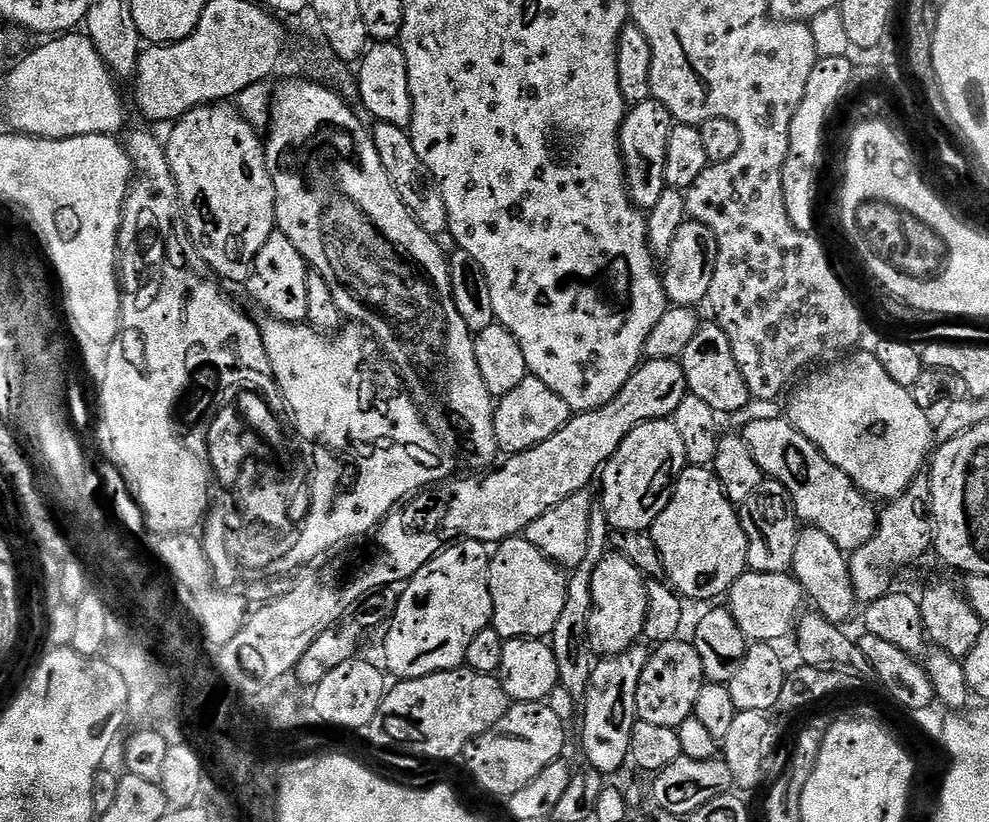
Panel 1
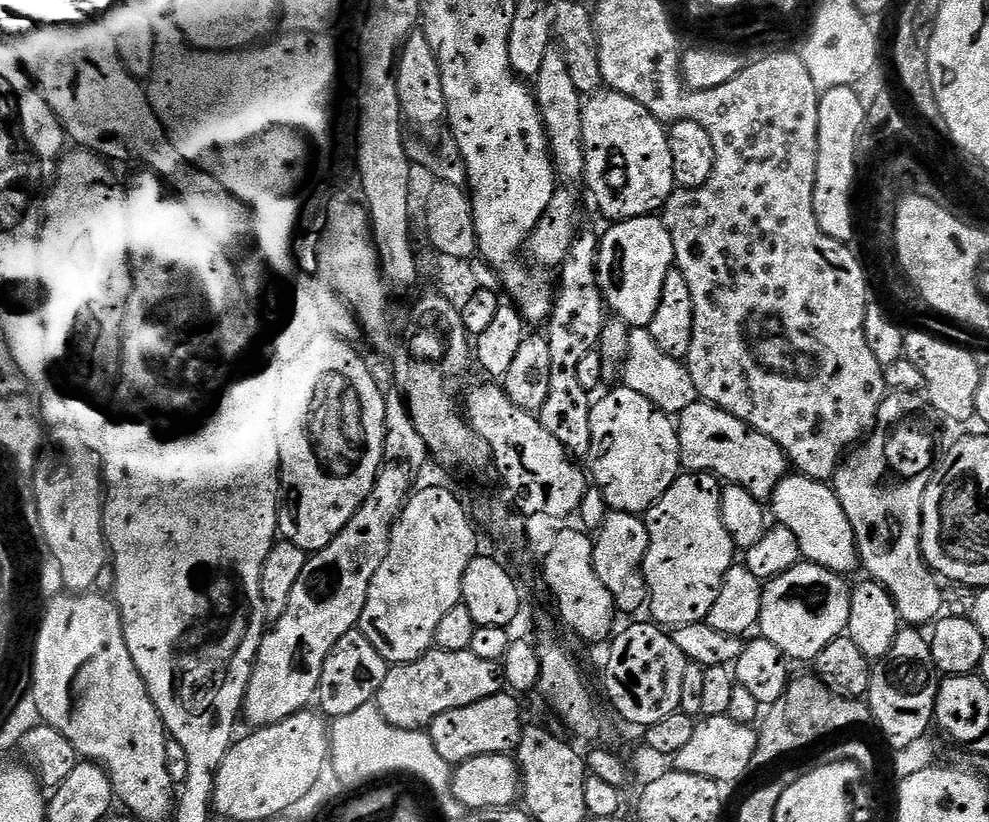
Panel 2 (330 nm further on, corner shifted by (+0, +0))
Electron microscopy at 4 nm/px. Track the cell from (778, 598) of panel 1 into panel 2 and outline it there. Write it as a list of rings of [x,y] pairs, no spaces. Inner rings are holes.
[[[801,562],[786,570],[786,574],[778,574],[774,579],[767,581],[762,594],[759,635],[765,640],[774,642],[774,646],[778,646],[778,650],[782,650],[782,654],[788,657],[789,661],[815,661],[816,656],[822,654],[826,646],[830,646],[830,642],[834,642],[848,631],[852,593],[850,584],[844,580],[847,579],[839,572],[831,572],[817,564]]]

